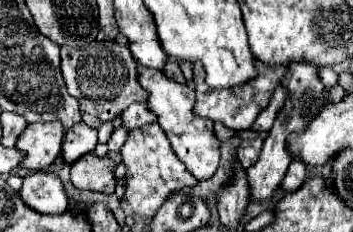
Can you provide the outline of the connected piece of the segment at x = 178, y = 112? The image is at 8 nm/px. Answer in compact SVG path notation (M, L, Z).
M140 66L138 72L142 86L146 86L148 90L150 110L156 112L158 124L166 132L172 150L198 180L210 180L220 164L220 140L214 136L212 122L194 112L194 104L196 104L194 90L168 80L164 74L158 74L158 70L146 70L144 66Z

